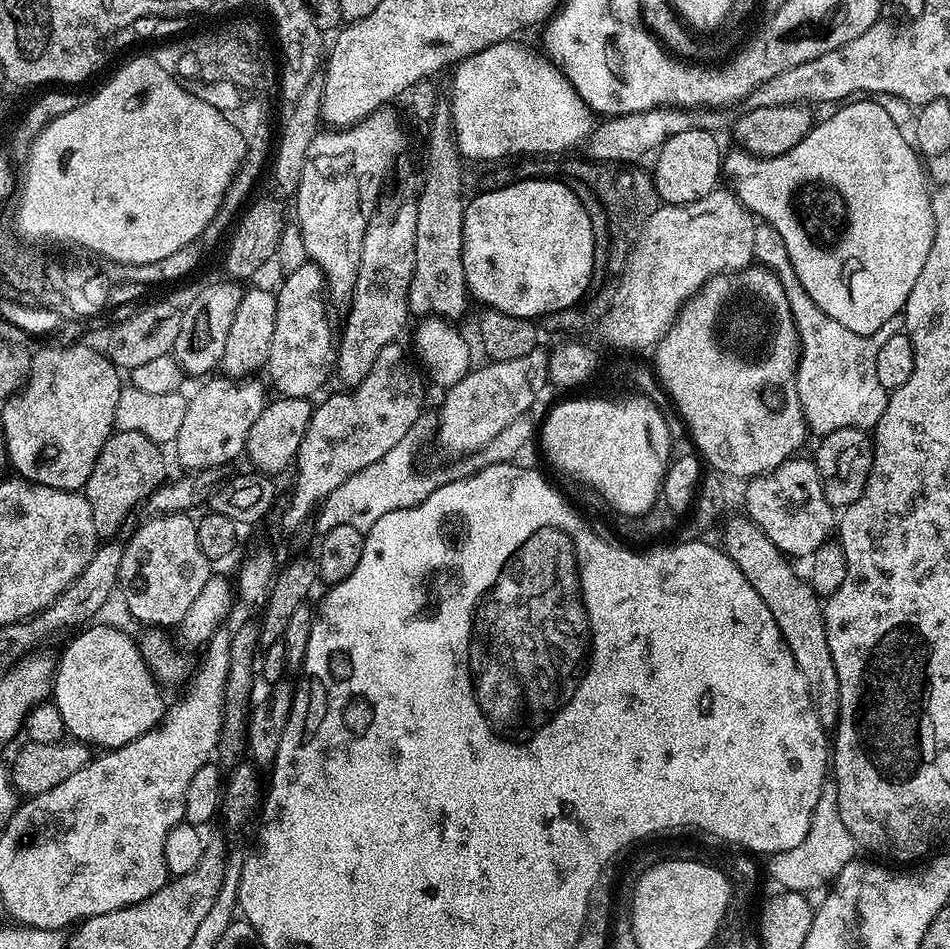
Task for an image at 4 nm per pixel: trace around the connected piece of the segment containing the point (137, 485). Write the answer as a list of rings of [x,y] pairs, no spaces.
[[[116,430],[108,437],[82,489],[82,495],[90,502],[90,514],[94,514],[97,537],[115,537],[112,535],[123,526],[124,519],[165,483],[164,456],[160,452],[161,445],[146,438],[146,434]]]

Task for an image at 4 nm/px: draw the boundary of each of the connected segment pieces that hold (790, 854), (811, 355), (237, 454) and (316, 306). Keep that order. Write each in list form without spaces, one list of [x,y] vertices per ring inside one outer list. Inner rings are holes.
[[[818,805],[811,818],[811,828],[807,831],[806,838],[792,847],[773,853],[767,860],[768,872],[776,880],[781,889],[807,893],[810,889],[823,888],[835,881],[838,873],[844,869],[858,852],[858,846],[852,836],[842,825],[840,816],[829,814],[826,816],[827,805]]]
[[[813,311],[812,321],[808,324],[808,333],[803,333],[800,350],[800,363],[796,365],[796,379],[800,405],[804,411],[804,422],[816,434],[842,430],[843,428],[875,429],[876,423],[882,418],[882,410],[886,410],[890,392],[878,382],[878,350],[882,342],[886,342],[889,333],[881,330],[874,336],[854,334],[854,330],[846,330],[842,322],[827,316],[825,312]]]
[[[230,378],[209,379],[193,396],[186,406],[182,427],[174,441],[176,460],[189,473],[205,472],[208,468],[223,469],[231,460],[241,459],[244,443],[250,434],[250,426],[258,414],[262,414],[266,403],[265,385],[256,378],[235,382]]]
[[[305,262],[304,264],[298,266],[293,272],[287,273],[283,277],[285,280],[281,282],[280,288],[276,292],[276,317],[274,318],[274,332],[273,337],[270,338],[270,350],[268,351],[268,362],[266,365],[266,373],[268,372],[267,383],[277,388],[277,393],[280,396],[289,396],[290,398],[310,398],[311,395],[319,388],[320,383],[324,380],[324,363],[329,363],[330,353],[334,348],[334,332],[328,329],[328,312],[324,309],[324,304],[326,305],[325,297],[322,295],[322,289],[325,287],[324,276],[316,268],[315,264],[311,262]]]

